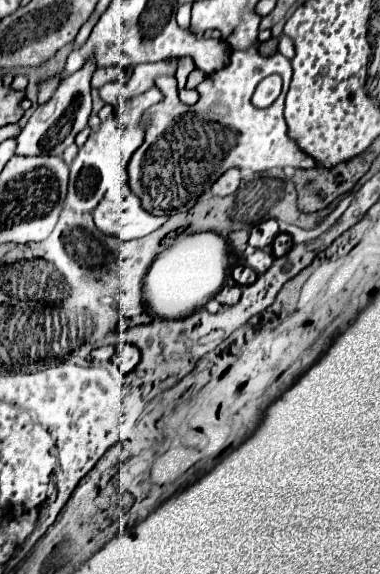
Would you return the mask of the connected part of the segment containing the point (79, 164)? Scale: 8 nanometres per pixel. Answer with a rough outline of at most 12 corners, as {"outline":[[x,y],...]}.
{"outline":[[154,86],[118,104],[70,164],[68,206],[90,212],[142,144]]}

